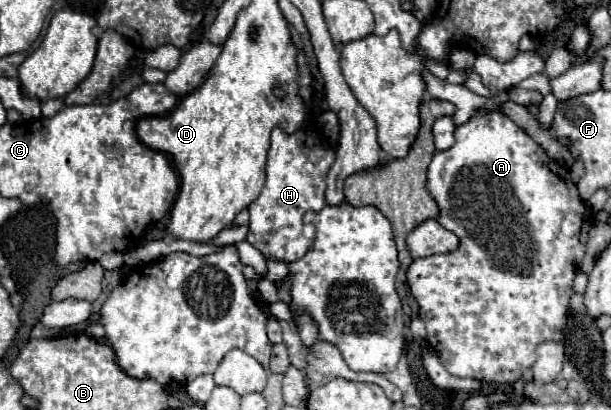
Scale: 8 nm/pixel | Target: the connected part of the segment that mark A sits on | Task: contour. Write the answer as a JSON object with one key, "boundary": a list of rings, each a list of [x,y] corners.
{"boundary":[[[485,113],[479,117],[471,117],[467,123],[459,125],[455,129],[455,145],[447,151],[439,151],[433,155],[429,169],[427,169],[427,191],[439,205],[439,217],[437,221],[455,233],[459,237],[459,247],[445,255],[425,257],[411,263],[407,271],[407,281],[411,287],[411,293],[415,295],[419,303],[419,317],[423,319],[427,327],[427,341],[437,353],[441,365],[453,375],[453,377],[473,377],[489,383],[509,383],[513,385],[521,375],[535,363],[535,349],[543,341],[561,341],[563,329],[567,325],[567,313],[569,313],[569,299],[571,299],[571,287],[577,273],[577,265],[585,255],[587,237],[593,225],[591,215],[587,213],[587,207],[583,199],[579,197],[577,185],[573,183],[569,175],[569,167],[559,165],[559,161],[551,161],[547,157],[545,149],[535,143],[519,125],[515,125],[507,115],[503,113]]]}

